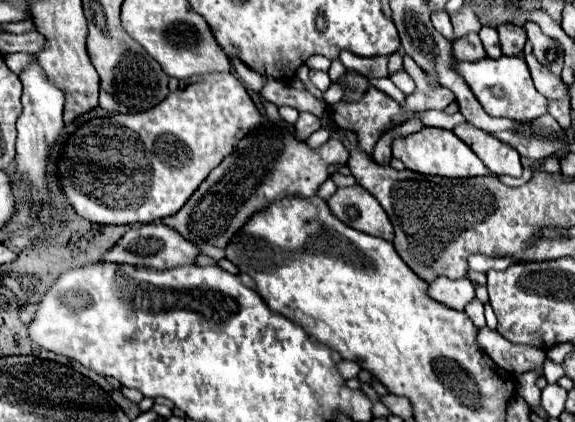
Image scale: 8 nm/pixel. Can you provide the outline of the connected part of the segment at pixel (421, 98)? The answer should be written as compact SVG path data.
M403 54L403 66L405 66L405 70L411 74L411 78L417 84L417 90L411 96L407 96L405 104L401 106L405 112L423 112L423 110L431 110L431 108L443 110L451 102L455 102L453 92L449 92L447 88L443 88L443 86L431 88L427 84L425 72L415 64L415 60L411 60L411 56Z

